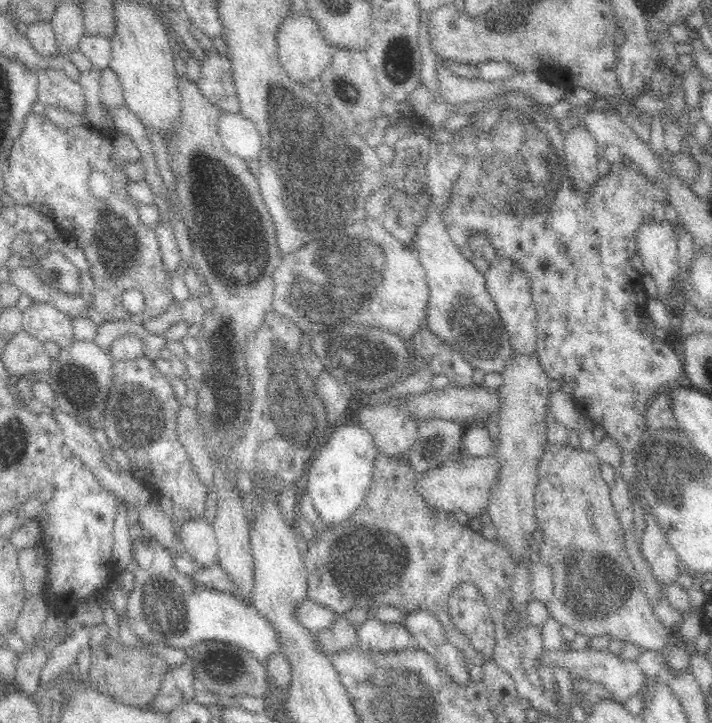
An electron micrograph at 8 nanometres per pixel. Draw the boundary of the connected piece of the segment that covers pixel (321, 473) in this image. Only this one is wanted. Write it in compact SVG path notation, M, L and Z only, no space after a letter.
M356 423L334 430L324 446L315 452L308 463L310 473L306 482L306 493L312 499L325 526L336 526L338 523L344 525L347 518L364 504L373 480L376 455L377 448L373 436Z

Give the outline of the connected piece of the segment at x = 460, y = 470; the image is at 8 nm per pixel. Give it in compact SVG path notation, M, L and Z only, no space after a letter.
M493 454L484 458L470 458L460 455L443 465L427 471L416 472L414 489L422 502L434 512L464 512L469 518L477 517L487 507L489 494L494 488L498 465Z

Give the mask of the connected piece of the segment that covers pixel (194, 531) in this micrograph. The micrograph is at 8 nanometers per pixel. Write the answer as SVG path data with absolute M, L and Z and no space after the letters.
M204 516L192 517L177 524L174 530L185 548L185 554L203 567L210 567L217 561L217 538L212 522Z

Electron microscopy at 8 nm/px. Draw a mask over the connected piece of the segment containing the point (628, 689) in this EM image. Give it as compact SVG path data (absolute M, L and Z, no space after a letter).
M588 648L576 651L543 649L541 655L534 661L534 667L537 672L543 667L552 670L563 669L570 674L572 682L587 681L601 684L612 695L612 699L622 705L625 705L632 696L639 694L642 682L646 678L638 667L637 661L624 662L617 652L612 652L610 649L604 651Z

